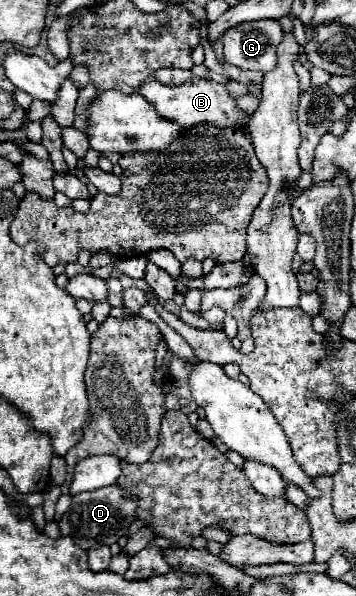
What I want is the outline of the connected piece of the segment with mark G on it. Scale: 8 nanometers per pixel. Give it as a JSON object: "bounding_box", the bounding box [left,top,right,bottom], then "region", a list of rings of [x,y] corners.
{"bounding_box":[224,19,282,71],"region":[[[274,19],[246,21],[224,33],[224,61],[240,69],[272,71],[276,45],[282,41],[282,27]]]}

